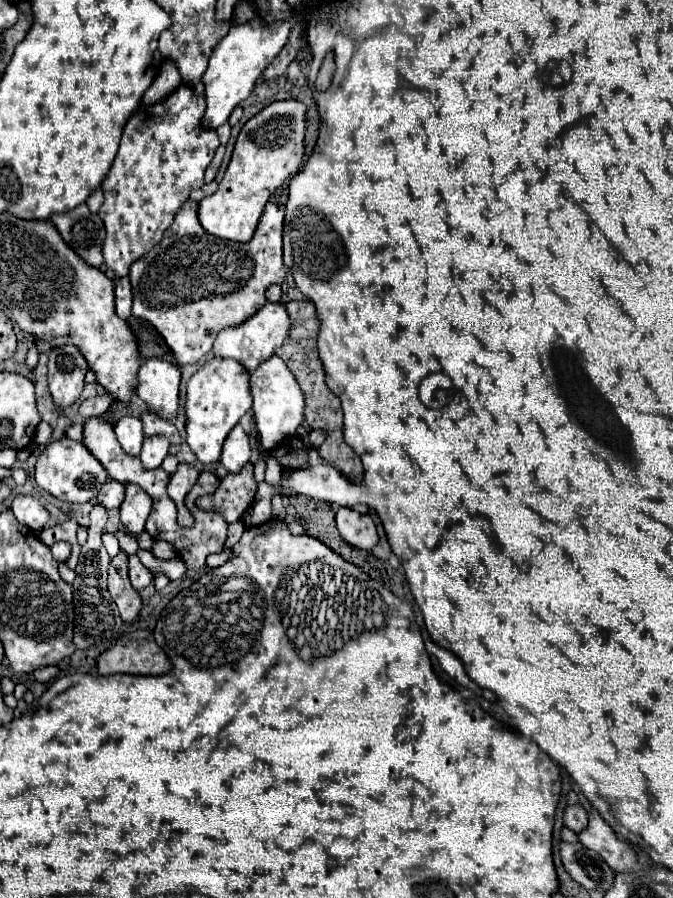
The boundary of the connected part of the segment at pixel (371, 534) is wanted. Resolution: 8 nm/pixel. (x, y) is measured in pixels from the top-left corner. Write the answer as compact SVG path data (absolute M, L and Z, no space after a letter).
M338 508L336 526L340 536L354 548L372 550L378 544L378 530L370 514L360 514L352 508Z

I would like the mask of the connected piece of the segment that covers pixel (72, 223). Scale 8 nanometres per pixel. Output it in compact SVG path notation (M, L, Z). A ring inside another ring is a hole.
M86 204L64 212L56 214L50 218L54 226L58 228L62 240L82 258L86 264L100 268L104 262L102 256L102 244L106 238L104 224L98 214L92 214Z

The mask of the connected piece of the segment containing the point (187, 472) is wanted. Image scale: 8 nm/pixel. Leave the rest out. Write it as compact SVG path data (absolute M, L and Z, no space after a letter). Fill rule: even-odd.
M178 464L178 470L176 474L170 478L170 484L168 484L168 494L174 502L184 502L186 494L192 490L192 486L196 484L198 480L198 472L188 466L188 464Z

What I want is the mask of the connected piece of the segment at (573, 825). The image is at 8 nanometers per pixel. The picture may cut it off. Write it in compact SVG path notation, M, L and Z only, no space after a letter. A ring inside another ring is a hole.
M574 804L574 806L566 806L564 810L564 824L574 830L574 832L580 832L586 828L588 824L588 814L584 810L584 806L580 804Z

